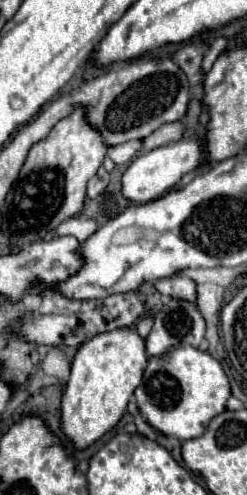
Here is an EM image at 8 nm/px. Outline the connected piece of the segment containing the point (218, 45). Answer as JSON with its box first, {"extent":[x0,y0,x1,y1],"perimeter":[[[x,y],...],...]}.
{"extent":[202,37,228,73],"perimeter":[[[216,37],[214,41],[212,41],[212,45],[210,45],[210,51],[206,53],[206,57],[204,57],[204,63],[202,63],[202,69],[204,69],[204,73],[208,73],[210,71],[210,67],[212,67],[212,63],[216,61],[216,57],[226,49],[226,45],[228,45],[228,37]]]}

